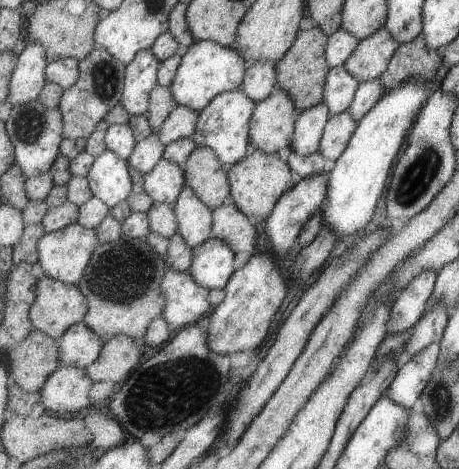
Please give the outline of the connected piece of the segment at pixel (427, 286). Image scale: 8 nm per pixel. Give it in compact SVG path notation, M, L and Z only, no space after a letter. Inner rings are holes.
M437 271L419 273L397 297L391 309L390 334L410 331L427 313L427 305L433 296Z

